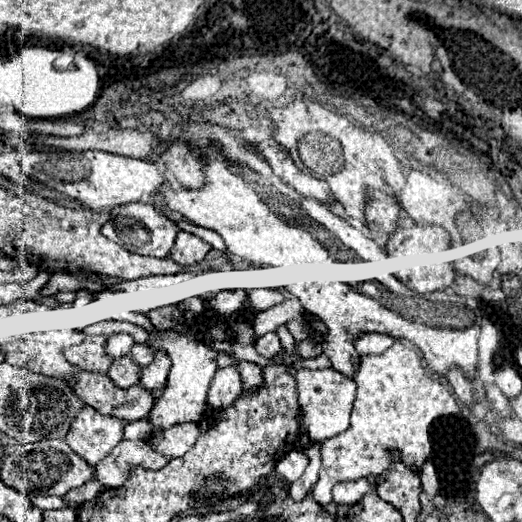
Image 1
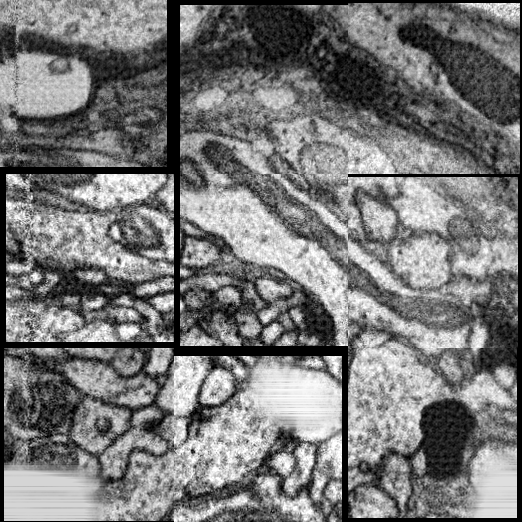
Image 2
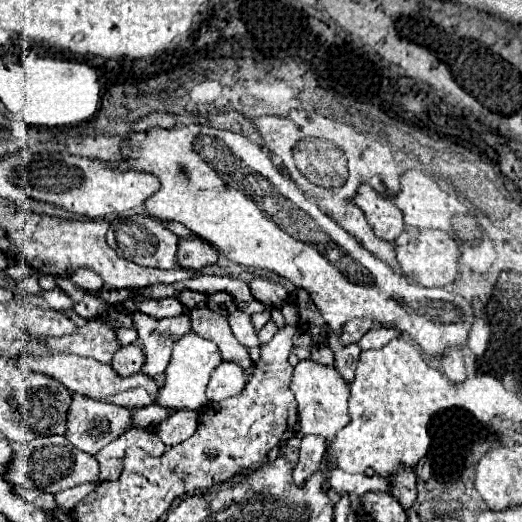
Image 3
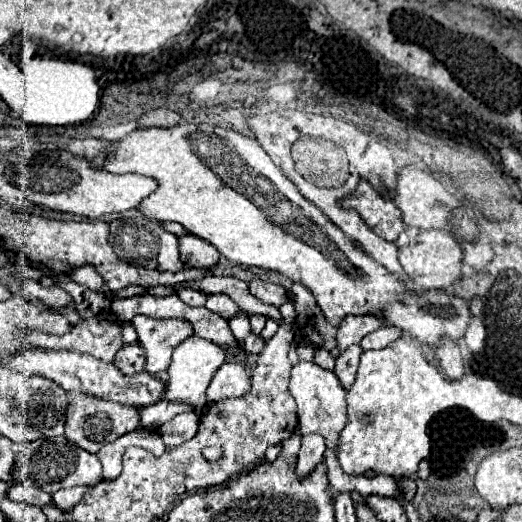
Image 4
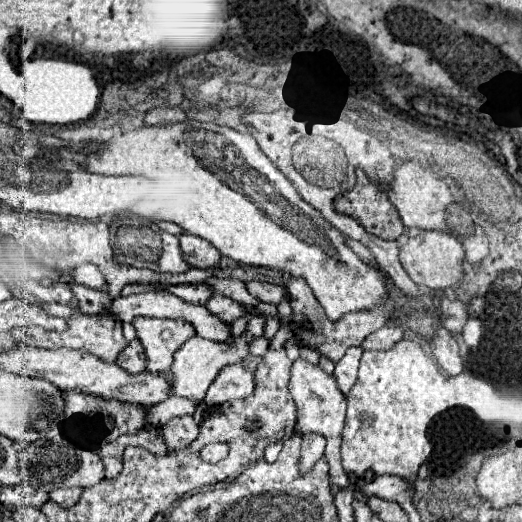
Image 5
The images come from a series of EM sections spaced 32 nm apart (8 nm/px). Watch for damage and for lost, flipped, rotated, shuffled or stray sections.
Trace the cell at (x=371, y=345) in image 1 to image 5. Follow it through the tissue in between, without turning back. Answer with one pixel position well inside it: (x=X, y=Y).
(x=383, y=340)

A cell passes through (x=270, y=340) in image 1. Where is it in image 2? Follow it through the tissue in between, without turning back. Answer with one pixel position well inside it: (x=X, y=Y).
(x=270, y=334)

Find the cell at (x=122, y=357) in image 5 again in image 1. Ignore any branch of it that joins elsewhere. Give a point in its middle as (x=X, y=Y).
(x=124, y=373)

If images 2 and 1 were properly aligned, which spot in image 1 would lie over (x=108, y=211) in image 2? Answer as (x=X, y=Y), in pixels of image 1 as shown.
(x=101, y=210)

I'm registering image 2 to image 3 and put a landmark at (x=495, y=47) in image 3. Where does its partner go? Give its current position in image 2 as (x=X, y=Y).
(x=493, y=50)

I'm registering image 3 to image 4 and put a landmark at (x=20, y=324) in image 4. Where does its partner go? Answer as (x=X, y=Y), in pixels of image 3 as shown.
(x=20, y=324)

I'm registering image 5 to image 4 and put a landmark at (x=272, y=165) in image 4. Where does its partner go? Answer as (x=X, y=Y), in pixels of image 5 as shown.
(x=272, y=165)

